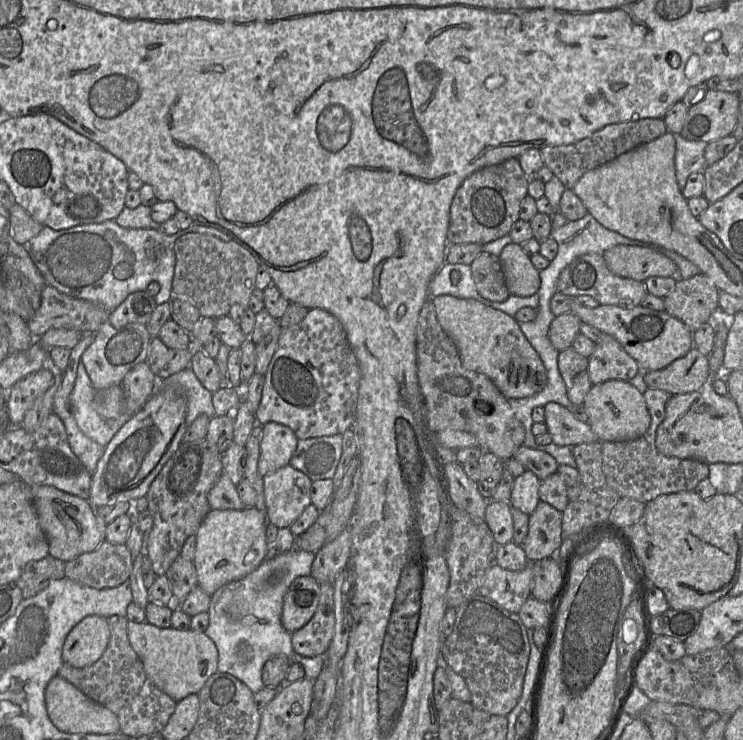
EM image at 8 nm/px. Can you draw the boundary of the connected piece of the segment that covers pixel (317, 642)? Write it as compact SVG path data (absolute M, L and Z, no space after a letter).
M319 583L320 597L310 621L291 634L294 652L303 656L325 655L334 635L334 590L331 583Z

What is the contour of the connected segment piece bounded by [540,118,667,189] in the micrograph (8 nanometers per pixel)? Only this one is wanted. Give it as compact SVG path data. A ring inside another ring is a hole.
M645 118L638 121L610 124L595 131L591 136L576 143L561 146L547 146L540 149L544 166L566 187L573 189L577 181L588 171L604 165L618 156L667 132L662 118Z

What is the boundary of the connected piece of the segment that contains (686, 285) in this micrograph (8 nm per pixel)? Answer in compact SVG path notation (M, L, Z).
M704 274L677 279L673 290L663 298L664 310L695 331L719 311L719 295L715 283Z

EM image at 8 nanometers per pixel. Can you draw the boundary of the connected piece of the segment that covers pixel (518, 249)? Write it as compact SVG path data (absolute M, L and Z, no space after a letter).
M520 244L506 245L499 255L505 283L510 294L528 297L537 294L540 285L540 271L531 262Z

